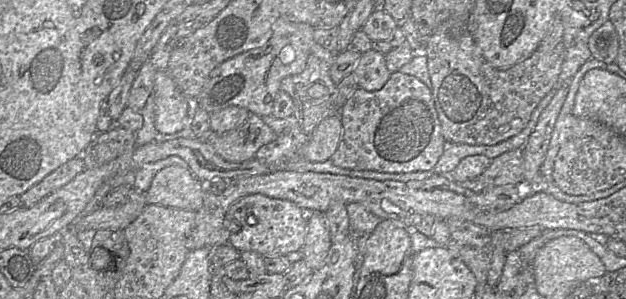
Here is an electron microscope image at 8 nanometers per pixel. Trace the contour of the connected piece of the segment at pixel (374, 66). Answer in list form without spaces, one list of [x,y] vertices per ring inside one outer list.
[[[373,48],[361,55],[353,73],[358,86],[367,91],[381,89],[391,75],[385,55]]]

